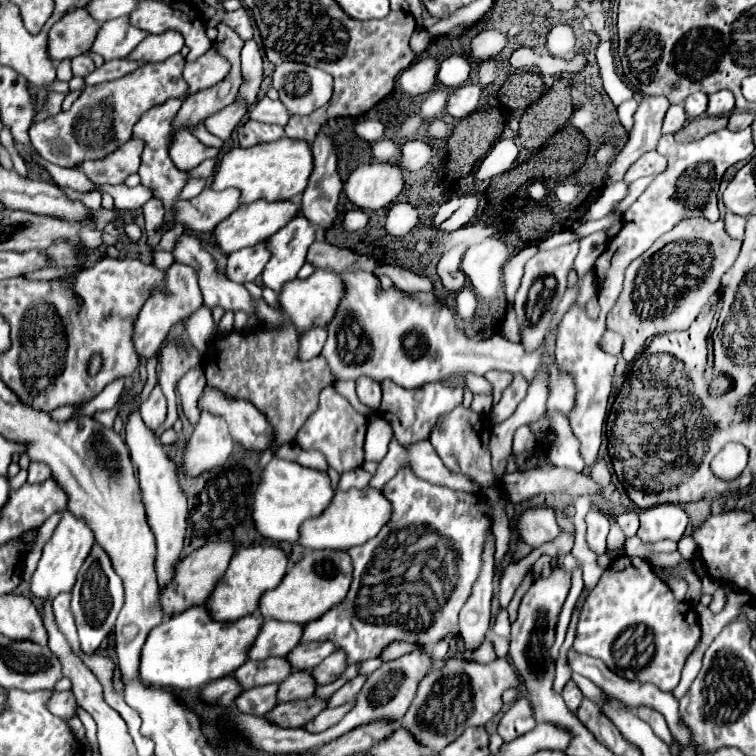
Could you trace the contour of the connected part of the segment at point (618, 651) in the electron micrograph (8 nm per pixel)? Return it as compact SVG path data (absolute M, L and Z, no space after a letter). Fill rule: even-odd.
M618 557L604 571L582 607L574 651L602 659L620 677L648 681L662 691L672 691L700 633L696 609L676 601L672 589L654 573L648 561Z

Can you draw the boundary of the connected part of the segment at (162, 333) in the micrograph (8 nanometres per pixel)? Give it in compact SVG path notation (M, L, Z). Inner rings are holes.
M174 263L168 271L166 271L166 291L154 291L154 295L144 303L136 323L134 323L134 331L132 331L132 345L136 349L136 353L142 359L152 359L158 357L160 347L164 337L168 335L168 331L172 329L174 323L182 321L184 317L192 315L200 305L202 305L202 293L198 289L198 279L196 279L196 271L188 265L182 263Z

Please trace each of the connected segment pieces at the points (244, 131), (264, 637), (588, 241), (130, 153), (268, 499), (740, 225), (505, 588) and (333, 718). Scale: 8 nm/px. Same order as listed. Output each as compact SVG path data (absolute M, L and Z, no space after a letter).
M246 121L238 127L238 141L240 147L252 147L258 143L268 143L284 137L284 127L280 125L268 125L268 123L258 123L258 121Z
M268 619L260 627L260 635L256 643L252 643L252 651L248 651L250 661L262 661L268 657L284 657L292 651L302 635L302 625L298 623L276 623Z
M603 231L592 233L581 239L579 243L580 248L574 260L574 268L580 281L584 273L594 267L596 259L605 250L607 246L606 233Z
M130 139L124 143L124 147L116 149L112 155L108 155L102 161L84 161L78 165L92 181L102 185L118 185L124 183L124 179L138 171L140 167L140 155L144 149L142 139Z
M272 457L262 471L260 487L256 487L256 495L252 497L252 519L256 531L274 541L298 541L298 527L302 521L320 515L334 497L328 473L314 471L280 457Z
M726 213L724 217L726 223L726 231L732 239L742 239L744 237L744 227L746 227L746 217L734 215L734 213Z
M544 545L540 549L534 549L526 559L510 563L508 567L502 569L502 577L500 577L500 591L498 591L498 599L500 599L500 607L506 607L506 603L510 603L516 587L520 585L522 577L526 575L526 571L532 567L532 563L542 555L542 553L556 553L556 549Z
M350 703L344 705L344 707L336 707L336 709L324 709L324 713L322 713L320 717L308 721L308 723L304 725L304 729L310 731L310 733L320 733L320 731L332 727L334 723L338 723L338 721L340 721L340 719L342 719L350 709L352 709Z

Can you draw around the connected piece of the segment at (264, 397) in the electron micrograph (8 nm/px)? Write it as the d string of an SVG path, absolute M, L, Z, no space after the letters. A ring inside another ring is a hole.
M286 321L286 325L276 329L276 331L268 331L268 329L262 329L262 327L258 327L258 329L250 331L250 333L232 331L230 335L222 335L220 339L216 339L214 345L206 351L206 355L204 355L206 383L210 387L220 389L224 395L228 395L232 399L252 401L254 407L258 411L262 411L268 417L268 421L272 423L278 443L282 443L282 445L292 443L296 433L298 433L298 429L304 425L304 421L316 409L320 391L326 385L332 385L336 381L332 377L332 373L328 369L328 363L324 361L322 355L314 357L310 361L298 361L296 351L298 351L298 331L292 327L290 321Z

